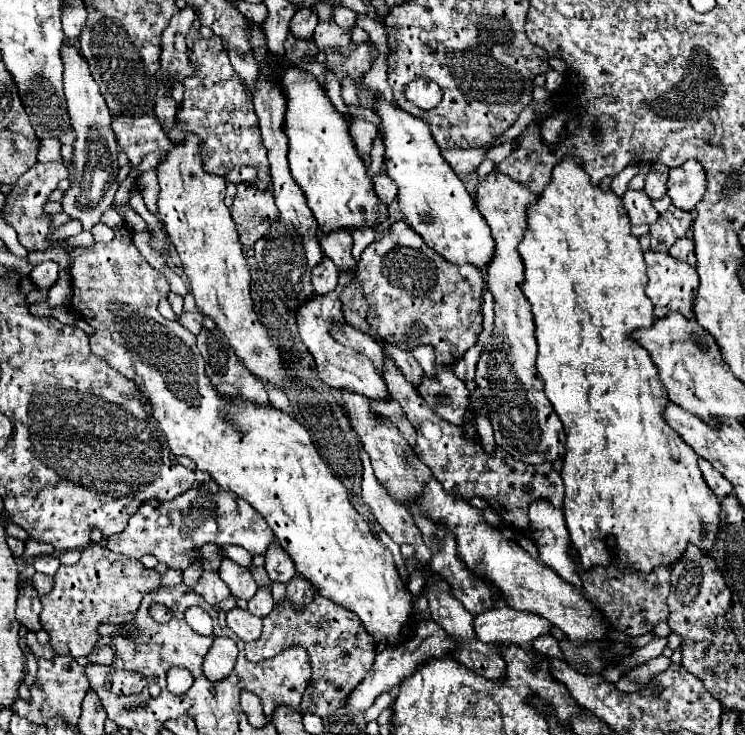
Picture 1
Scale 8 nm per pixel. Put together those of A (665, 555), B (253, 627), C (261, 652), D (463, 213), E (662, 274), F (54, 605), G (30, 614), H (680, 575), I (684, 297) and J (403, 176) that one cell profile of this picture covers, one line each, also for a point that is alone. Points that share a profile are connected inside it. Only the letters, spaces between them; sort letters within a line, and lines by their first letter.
A
B
C
D J
E I
F
G
H

